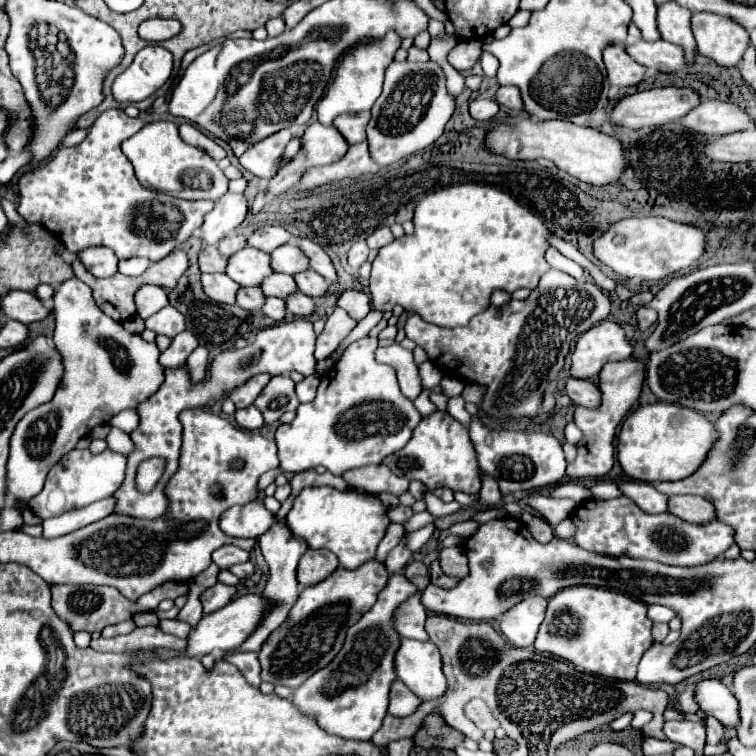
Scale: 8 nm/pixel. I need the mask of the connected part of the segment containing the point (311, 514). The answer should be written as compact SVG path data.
M331 487L303 489L295 499L293 509L285 515L285 525L289 529L291 529L291 521L297 521L293 525L293 535L311 537L311 549L329 549L339 557L341 567L345 569L357 569L365 561L373 559L375 549L383 539L385 529L391 523L387 517L387 507L381 503L377 495L371 495L363 489L337 491Z

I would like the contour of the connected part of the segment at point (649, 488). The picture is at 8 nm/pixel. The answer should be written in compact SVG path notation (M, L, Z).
M625 481L619 485L623 495L633 499L645 513L649 515L659 515L667 511L669 505L669 495L663 495L657 491L651 483L641 483L641 481Z

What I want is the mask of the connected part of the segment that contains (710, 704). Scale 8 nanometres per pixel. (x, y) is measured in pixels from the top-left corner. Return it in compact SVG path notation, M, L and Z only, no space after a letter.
M707 679L697 683L695 691L697 691L697 703L707 715L721 721L721 725L727 729L739 727L737 699L725 683L721 683L719 679Z

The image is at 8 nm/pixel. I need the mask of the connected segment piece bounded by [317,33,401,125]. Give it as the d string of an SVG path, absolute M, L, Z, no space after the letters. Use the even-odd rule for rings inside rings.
M387 35L383 41L371 41L371 43L359 43L355 49L351 49L337 67L337 73L325 93L325 97L317 105L317 117L323 125L331 125L337 115L343 113L359 113L359 111L371 111L373 103L381 95L383 75L387 65L393 61L395 51L399 49L401 39L397 35Z

